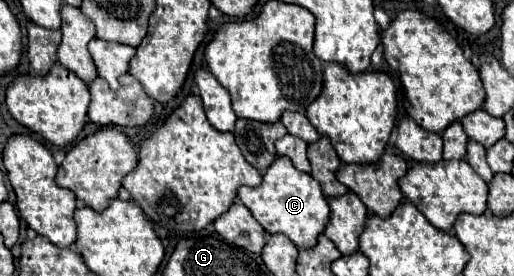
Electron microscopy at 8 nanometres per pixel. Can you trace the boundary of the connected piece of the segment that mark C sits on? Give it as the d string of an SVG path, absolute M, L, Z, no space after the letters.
M276 157L274 163L264 171L258 187L240 187L238 199L250 209L250 213L268 233L284 233L298 249L308 249L312 243L316 243L316 235L324 231L330 215L320 183L312 179L312 175L298 171L288 157Z

